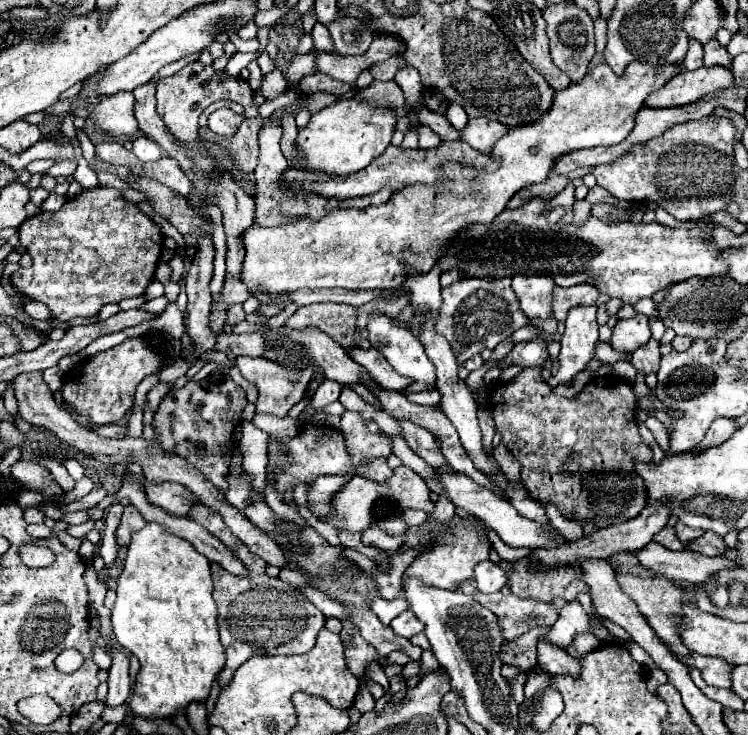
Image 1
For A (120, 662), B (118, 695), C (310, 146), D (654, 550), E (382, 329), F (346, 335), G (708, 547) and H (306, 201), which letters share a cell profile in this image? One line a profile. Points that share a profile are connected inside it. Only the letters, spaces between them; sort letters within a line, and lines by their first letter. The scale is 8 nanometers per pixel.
A B
C
D
E
F
G
H

